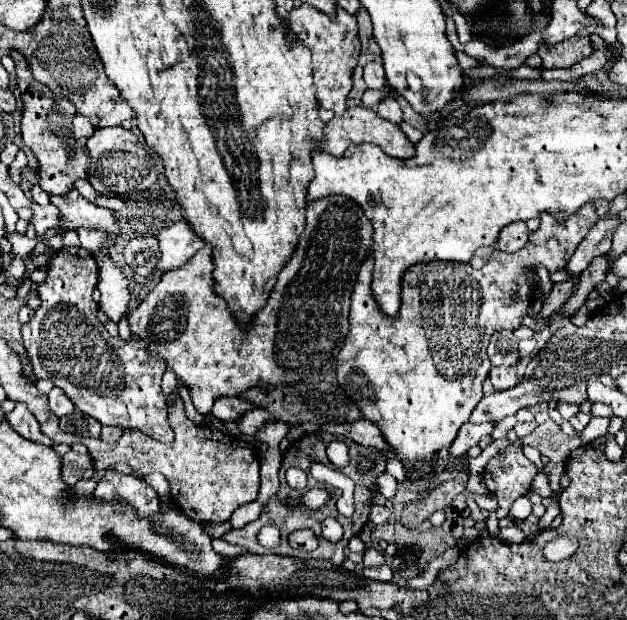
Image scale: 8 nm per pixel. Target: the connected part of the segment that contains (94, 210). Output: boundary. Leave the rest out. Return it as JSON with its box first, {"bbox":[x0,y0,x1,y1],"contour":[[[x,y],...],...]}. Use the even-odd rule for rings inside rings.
{"bbox":[51,188,119,260],"contour":[[[75,188],[63,196],[51,196],[51,204],[59,208],[59,218],[61,218],[61,222],[57,226],[59,232],[77,230],[81,226],[110,230],[111,236],[107,239],[107,244],[99,252],[95,252],[97,260],[109,256],[109,250],[117,240],[117,228],[119,228],[119,222],[117,222],[113,210],[91,204]]]}

